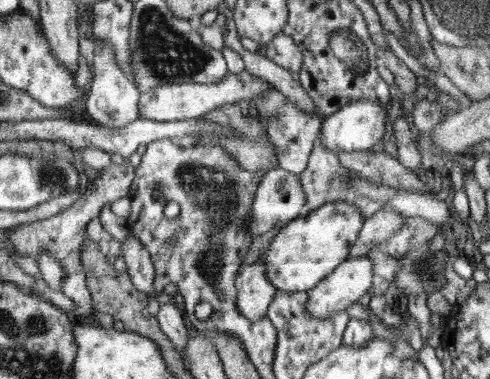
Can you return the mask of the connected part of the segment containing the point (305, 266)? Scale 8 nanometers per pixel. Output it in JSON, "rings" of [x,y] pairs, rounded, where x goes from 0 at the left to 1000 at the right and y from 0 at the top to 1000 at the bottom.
{"rings":[[[722,525],[665,538],[647,554],[612,567],[573,602],[543,660],[543,728],[559,763],[584,773],[633,770],[665,728],[676,726],[714,675],[720,644],[729,639],[743,599],[743,575],[722,544]]]}

